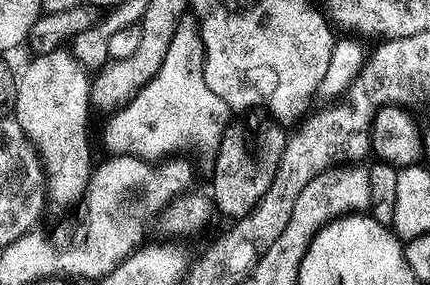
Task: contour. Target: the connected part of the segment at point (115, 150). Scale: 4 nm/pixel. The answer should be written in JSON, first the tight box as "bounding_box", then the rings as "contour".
{"bounding_box":[103,17,229,161],"contour":[[[184,17],[180,19],[177,29],[173,33],[173,39],[169,41],[169,47],[161,61],[160,68],[151,80],[131,96],[122,107],[110,112],[106,116],[107,124],[103,127],[103,143],[108,147],[111,155],[132,155],[138,159],[159,161],[164,157],[176,154],[178,147],[186,143],[200,143],[207,153],[214,152],[218,147],[221,137],[225,133],[229,122],[229,109],[209,85],[205,85],[203,76],[203,42],[199,36],[199,24],[194,18]]]}

